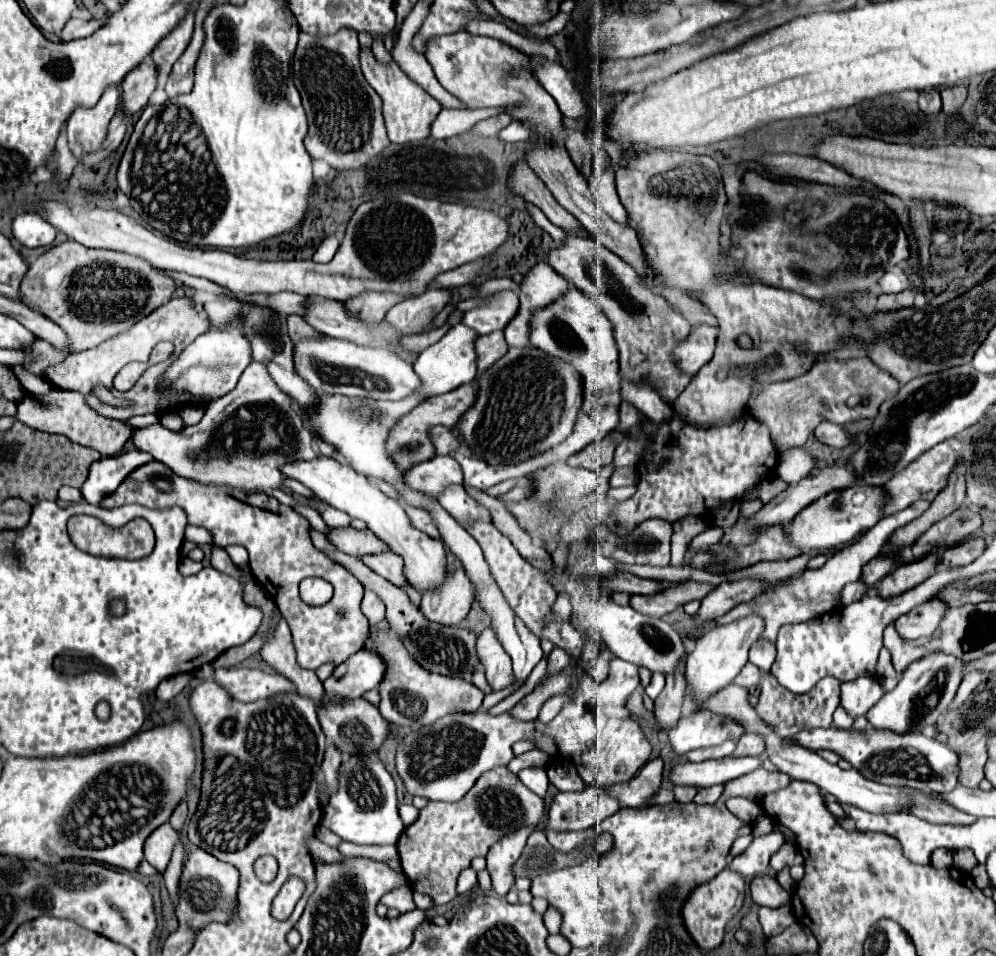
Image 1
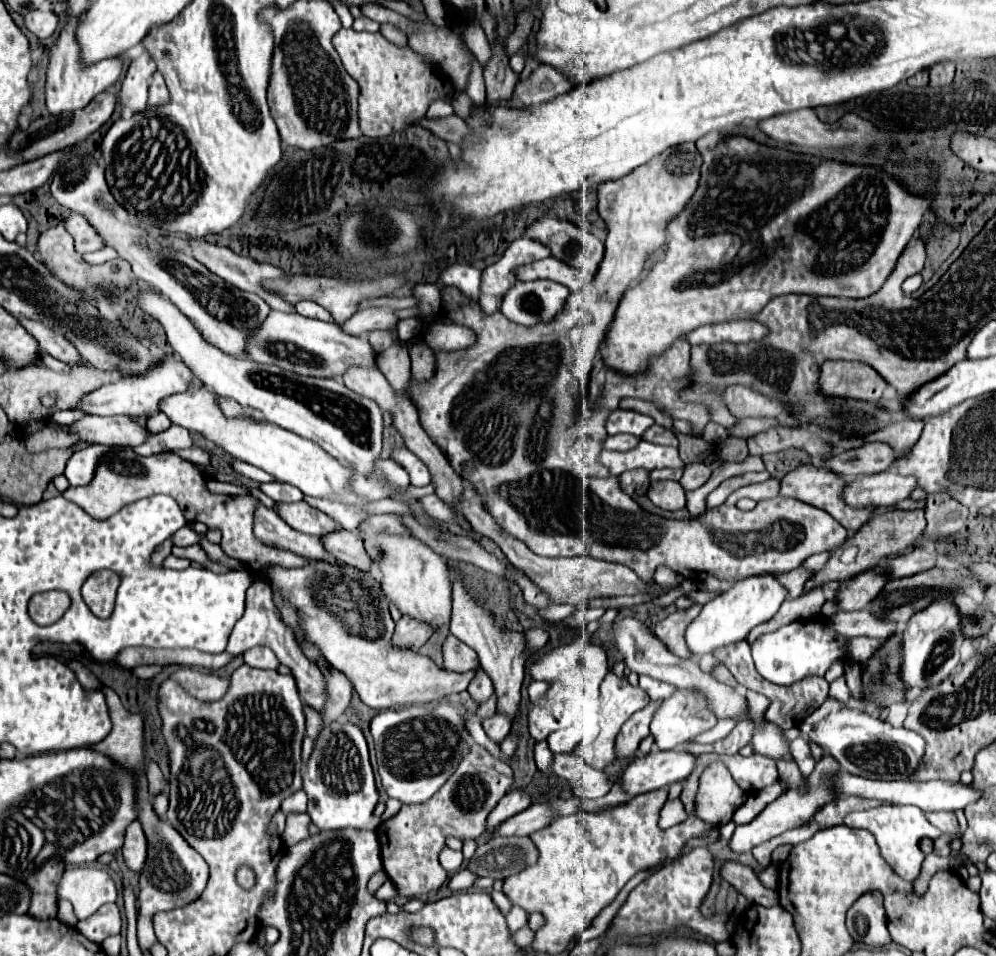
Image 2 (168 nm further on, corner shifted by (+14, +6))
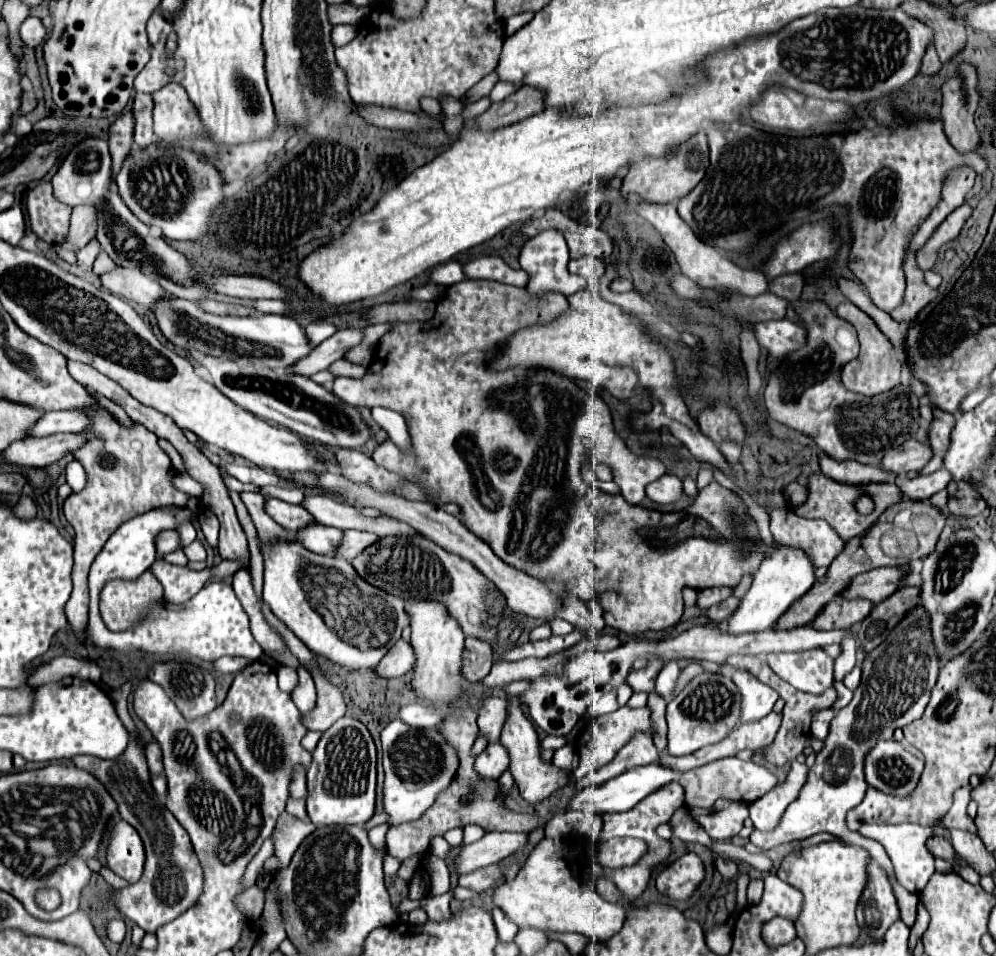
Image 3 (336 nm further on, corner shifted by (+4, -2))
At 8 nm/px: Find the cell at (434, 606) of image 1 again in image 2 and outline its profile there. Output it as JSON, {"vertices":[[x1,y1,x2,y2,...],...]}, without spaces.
{"vertices":[[402,615,402,619,396,623,394,645,416,649,416,647,422,647,432,633,434,633,434,627,430,623,424,623,410,615]]}

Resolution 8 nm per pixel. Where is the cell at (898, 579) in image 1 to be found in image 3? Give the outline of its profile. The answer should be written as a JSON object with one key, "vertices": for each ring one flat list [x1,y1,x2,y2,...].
{"vertices":[[834,597,824,605,824,609,816,615,812,621,812,627,818,631,828,631,828,629,848,629,850,625,862,621,872,609,872,603,866,599,858,601,846,601,840,597]]}

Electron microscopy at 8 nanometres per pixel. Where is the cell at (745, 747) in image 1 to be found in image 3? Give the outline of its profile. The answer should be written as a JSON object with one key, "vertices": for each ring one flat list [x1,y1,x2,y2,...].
{"vertices":[[768,713,758,721,748,721,742,723,740,727,736,727,724,741,716,743,716,745,708,745,702,747,700,751,694,751,690,755,684,757,672,757,672,755,664,755,658,759,658,763,662,767,672,767,674,771,688,771,688,769,696,769,700,765,706,765,710,761,716,759,724,759,724,757,734,757,738,751,742,749,750,749,750,751,758,751,762,747,766,747,768,743,772,743,772,739,776,737,776,731,780,727,782,715,780,713]]}

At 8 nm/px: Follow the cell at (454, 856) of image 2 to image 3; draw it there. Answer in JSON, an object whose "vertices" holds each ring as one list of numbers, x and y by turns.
{"vertices":[[436,835,436,837,432,837,432,841,430,841,430,853,432,853,432,855,438,855,438,857,442,857,442,859,450,859,450,845,444,841,444,837]]}

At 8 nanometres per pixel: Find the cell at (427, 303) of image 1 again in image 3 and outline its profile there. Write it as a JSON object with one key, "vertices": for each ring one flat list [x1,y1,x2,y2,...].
{"vertices":[[344,329,344,331,336,331,332,337,328,337,326,341,322,341,318,347,314,347,304,359,298,359,298,363,294,363,290,367,290,371,294,375,304,375,310,377,318,371,328,369,336,359,344,357,344,353,358,345,362,341,362,329]]}

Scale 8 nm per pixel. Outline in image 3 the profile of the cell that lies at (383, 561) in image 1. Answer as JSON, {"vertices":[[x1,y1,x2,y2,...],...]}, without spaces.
{"vertices":[[310,523,296,531,296,539,314,553,326,553,332,555,336,549,336,543,340,543,342,531,336,527,326,527,320,523]]}

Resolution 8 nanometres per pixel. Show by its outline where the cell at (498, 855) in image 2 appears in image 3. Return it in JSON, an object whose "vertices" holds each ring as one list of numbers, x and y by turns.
{"vertices":[[490,865,490,867,478,869,478,871,474,871,474,873,462,875,462,877,458,879,458,885,460,885,460,887,466,887,466,889,470,889,470,891,484,891,484,889,488,889,488,887,494,887,502,875,504,875,504,873,502,873,500,865]]}

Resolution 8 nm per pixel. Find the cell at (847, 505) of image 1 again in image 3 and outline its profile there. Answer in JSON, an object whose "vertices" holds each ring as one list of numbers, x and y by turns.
{"vertices":[[944,467,934,471,932,475,918,475,914,479,906,479,906,477,896,479,904,497,914,501,928,501,934,493,946,489,950,481,952,481,952,473,946,471]]}

